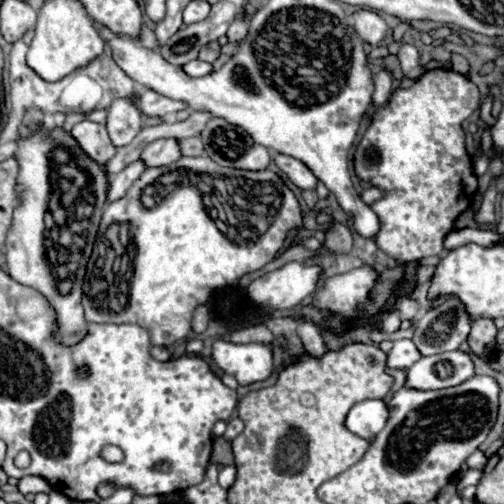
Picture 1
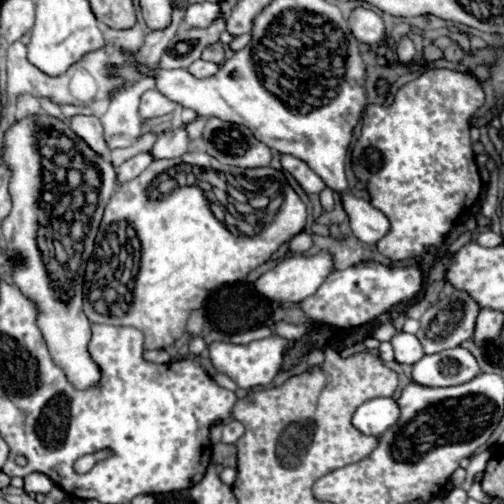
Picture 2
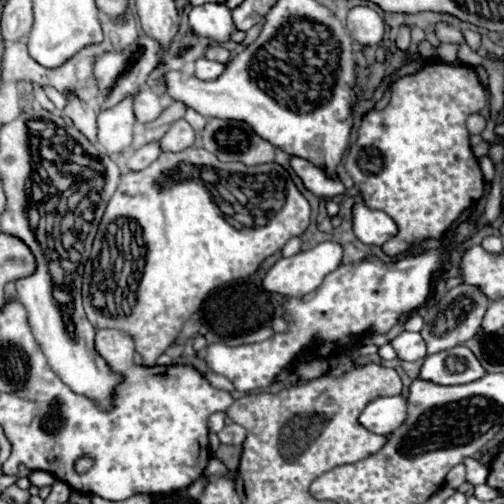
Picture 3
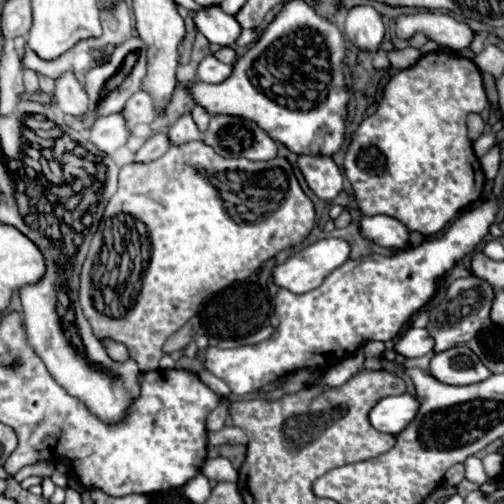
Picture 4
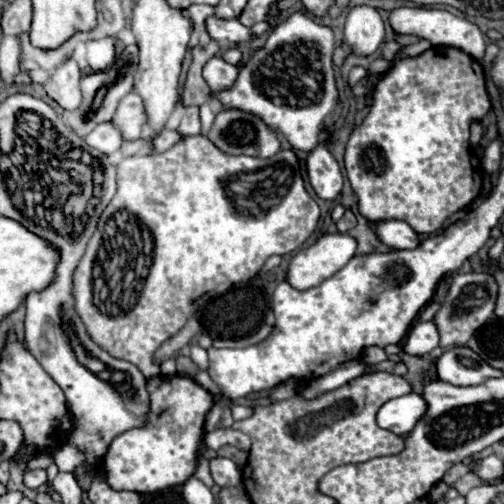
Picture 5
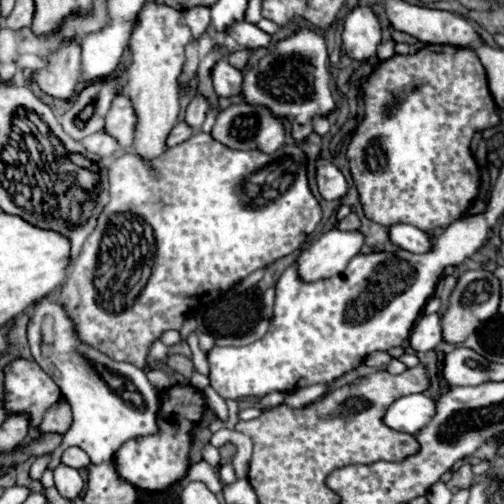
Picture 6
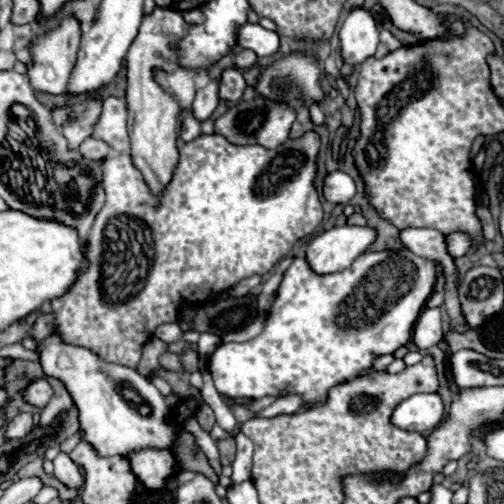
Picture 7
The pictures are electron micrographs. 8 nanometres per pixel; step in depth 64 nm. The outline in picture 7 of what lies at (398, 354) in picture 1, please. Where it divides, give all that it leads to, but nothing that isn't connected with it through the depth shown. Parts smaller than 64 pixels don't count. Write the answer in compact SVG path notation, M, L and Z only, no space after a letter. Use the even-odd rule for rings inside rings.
M426 308L416 320L412 340L420 350L428 350L436 346L444 336L442 330L442 312L440 308Z

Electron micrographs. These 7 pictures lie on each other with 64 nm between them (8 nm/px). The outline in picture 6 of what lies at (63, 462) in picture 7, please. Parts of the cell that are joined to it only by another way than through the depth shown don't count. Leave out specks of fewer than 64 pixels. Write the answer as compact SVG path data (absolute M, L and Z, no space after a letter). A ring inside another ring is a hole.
M62 464L54 470L54 484L58 492L68 500L76 500L84 488L84 480L80 478L78 470L62 466Z

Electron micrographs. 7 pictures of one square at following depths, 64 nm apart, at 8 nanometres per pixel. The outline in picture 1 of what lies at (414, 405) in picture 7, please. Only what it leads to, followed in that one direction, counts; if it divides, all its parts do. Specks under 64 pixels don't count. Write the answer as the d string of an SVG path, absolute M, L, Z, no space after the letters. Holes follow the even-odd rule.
M364 400L350 408L346 416L346 428L364 440L372 440L388 420L388 408L384 400Z

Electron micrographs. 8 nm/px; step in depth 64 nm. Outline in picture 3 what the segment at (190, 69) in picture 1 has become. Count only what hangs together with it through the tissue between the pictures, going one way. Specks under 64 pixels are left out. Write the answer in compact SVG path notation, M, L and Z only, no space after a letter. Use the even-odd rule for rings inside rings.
M206 58L196 60L196 78L214 80L216 76L220 76L220 72L224 72L224 64L218 64L218 62L212 62Z

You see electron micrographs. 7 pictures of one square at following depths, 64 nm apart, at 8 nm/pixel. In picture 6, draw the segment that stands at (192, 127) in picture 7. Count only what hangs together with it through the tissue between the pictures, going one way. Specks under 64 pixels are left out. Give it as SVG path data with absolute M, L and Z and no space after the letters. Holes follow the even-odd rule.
M180 118L178 124L172 128L172 132L168 134L168 138L166 138L166 146L168 146L168 148L170 148L170 146L176 146L176 144L188 140L188 136L192 136L192 134L194 134L192 128L188 128L188 124L184 124L184 120Z

